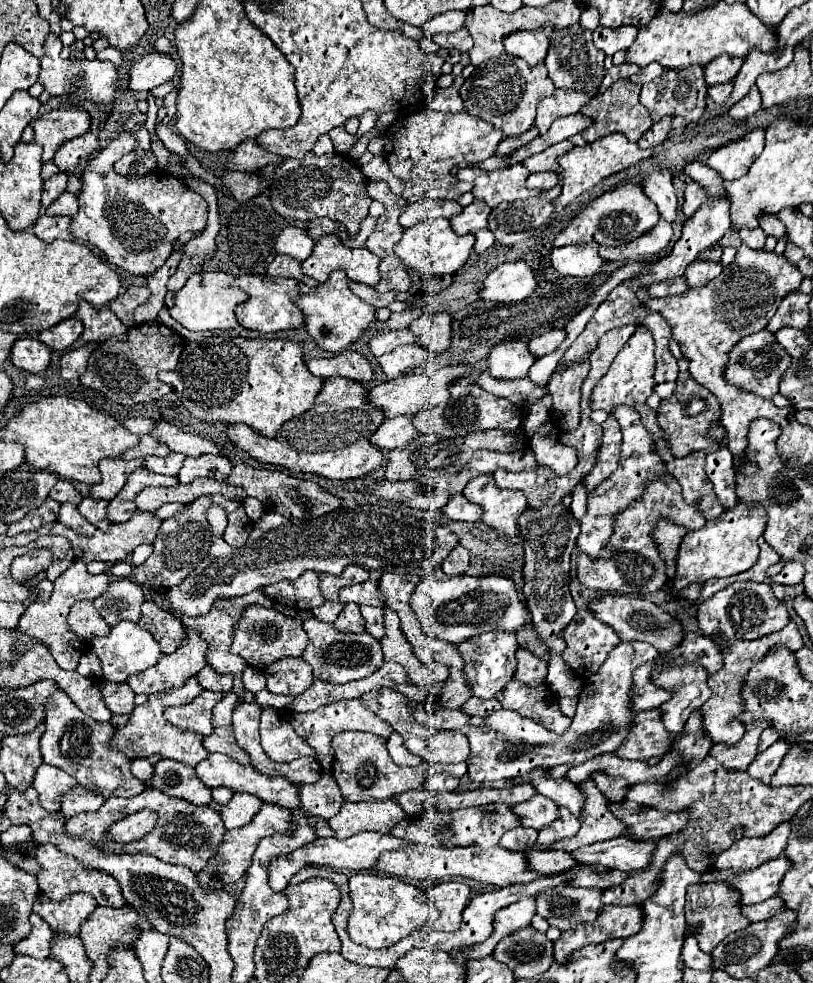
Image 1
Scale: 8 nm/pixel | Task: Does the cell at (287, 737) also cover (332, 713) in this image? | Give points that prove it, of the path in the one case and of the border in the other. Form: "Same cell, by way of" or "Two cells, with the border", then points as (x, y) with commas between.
Two cells, with the border (288, 716), (295, 732), (307, 744), (311, 745), (311, 748), (315, 750), (316, 757)

